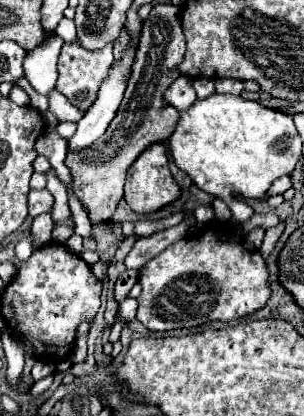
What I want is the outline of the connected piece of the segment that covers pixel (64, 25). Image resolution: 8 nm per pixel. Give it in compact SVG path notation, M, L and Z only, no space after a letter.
M62 18L56 26L56 34L62 38L62 40L74 40L76 38L76 24L74 20L70 18Z

